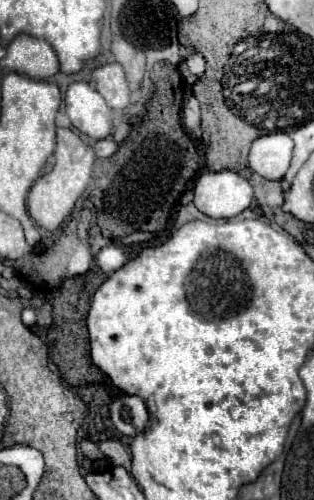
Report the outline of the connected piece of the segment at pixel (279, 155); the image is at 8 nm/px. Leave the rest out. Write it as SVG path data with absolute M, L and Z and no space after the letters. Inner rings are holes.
M285 132L259 136L249 151L249 167L267 180L281 180L289 168L293 140Z

